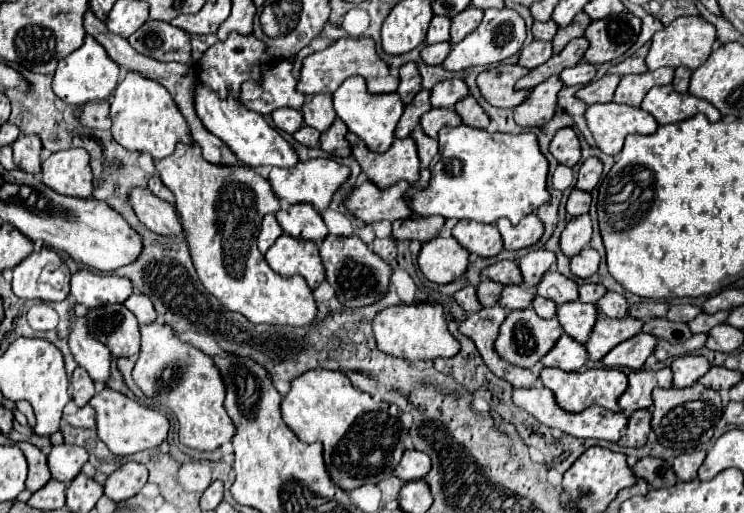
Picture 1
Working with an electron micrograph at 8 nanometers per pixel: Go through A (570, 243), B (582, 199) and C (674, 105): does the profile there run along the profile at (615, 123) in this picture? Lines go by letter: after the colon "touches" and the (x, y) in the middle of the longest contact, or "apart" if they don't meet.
A: apart
B: apart
C: touches (649, 114)

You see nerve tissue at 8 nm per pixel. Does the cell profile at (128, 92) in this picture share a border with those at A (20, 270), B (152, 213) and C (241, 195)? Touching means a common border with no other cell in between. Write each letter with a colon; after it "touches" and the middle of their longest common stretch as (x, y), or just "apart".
A: apart
B: apart
C: touches (174, 150)

